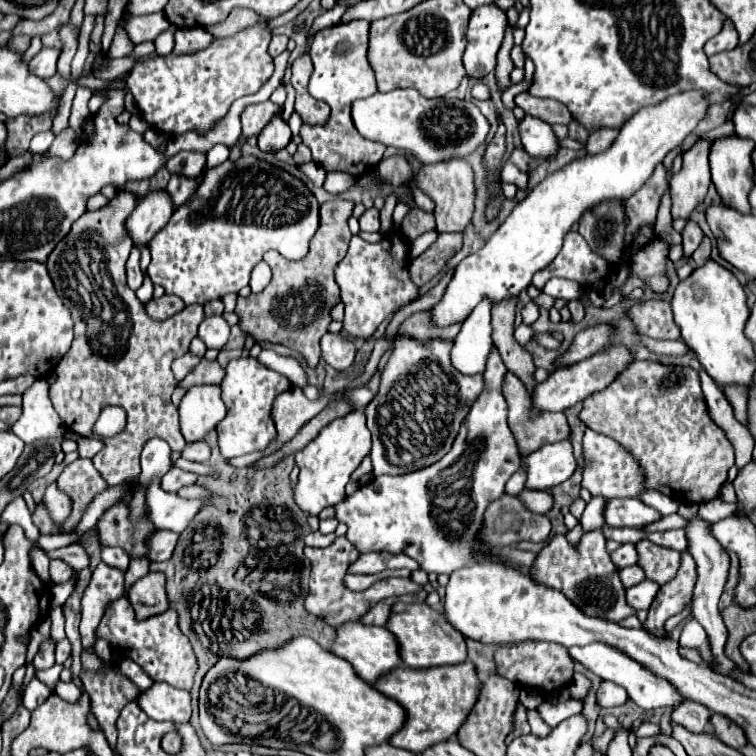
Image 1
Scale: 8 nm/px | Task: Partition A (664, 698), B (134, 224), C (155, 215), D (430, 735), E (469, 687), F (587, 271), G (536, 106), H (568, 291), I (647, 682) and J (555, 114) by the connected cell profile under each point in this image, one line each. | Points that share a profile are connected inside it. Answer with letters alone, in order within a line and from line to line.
A I
B C
D E
F
G J
H

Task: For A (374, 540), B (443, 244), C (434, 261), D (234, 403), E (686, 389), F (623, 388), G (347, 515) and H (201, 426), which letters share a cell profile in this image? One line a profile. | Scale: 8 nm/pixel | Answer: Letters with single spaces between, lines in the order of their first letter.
A G
B C
D
E F
H

